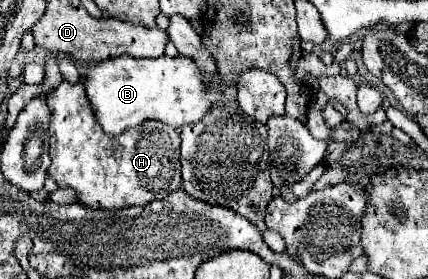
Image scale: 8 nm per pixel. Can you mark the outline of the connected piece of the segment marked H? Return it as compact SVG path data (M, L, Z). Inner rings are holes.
M61 82L47 98L47 106L51 110L51 166L47 176L57 182L59 188L73 188L77 192L77 202L91 210L121 210L125 206L143 206L151 200L161 200L175 192L181 186L181 162L179 162L179 134L173 126L163 122L143 122L143 126L131 128L123 132L119 138L107 138L87 104L87 96L83 84Z

